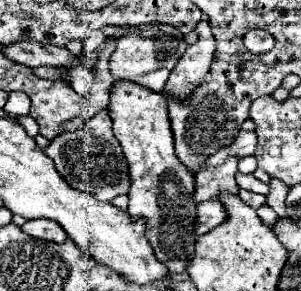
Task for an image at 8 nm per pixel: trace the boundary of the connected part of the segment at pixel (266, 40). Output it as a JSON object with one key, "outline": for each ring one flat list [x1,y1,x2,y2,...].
{"outline":[[252,29,246,33,246,47,254,49,254,53,266,53,274,47,274,39,264,29]]}

